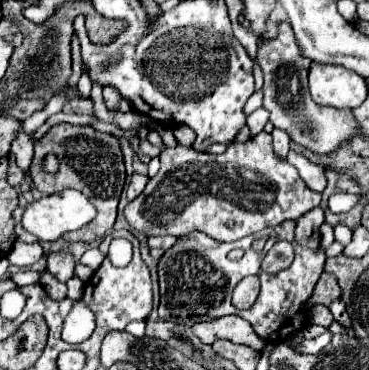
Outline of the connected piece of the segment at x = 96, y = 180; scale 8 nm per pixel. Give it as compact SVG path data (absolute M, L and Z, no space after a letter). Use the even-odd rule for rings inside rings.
M56 124L46 132L46 136L42 140L38 140L34 144L34 158L30 164L30 176L42 194L56 194L60 190L74 188L74 190L80 190L82 194L86 194L86 198L96 206L96 210L98 210L96 218L90 224L86 224L84 228L64 234L62 236L64 240L68 240L68 242L76 242L76 240L96 242L112 230L112 226L116 222L118 198L122 194L124 178L126 178L118 138L114 138L110 134L102 134L90 126ZM48 152L54 152L60 158L60 170L56 174L42 172L42 160L44 160L44 154L48 154Z

